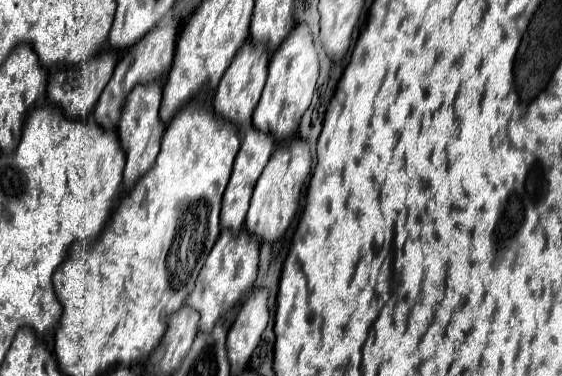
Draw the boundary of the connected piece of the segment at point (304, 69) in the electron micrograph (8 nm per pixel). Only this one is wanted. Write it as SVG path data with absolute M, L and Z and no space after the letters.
M297 23L293 27L293 33L289 33L289 37L279 45L279 49L269 61L267 83L261 101L253 111L253 127L273 135L277 141L291 139L297 133L301 115L307 111L311 103L317 83L317 73L319 73L319 57L313 45L313 37L305 23Z

